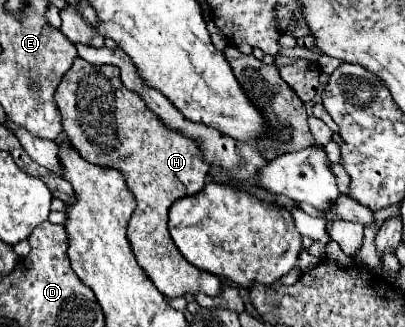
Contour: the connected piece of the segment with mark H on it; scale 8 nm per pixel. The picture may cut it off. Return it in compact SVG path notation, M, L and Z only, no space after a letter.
M76 57L56 89L56 105L62 115L62 129L70 145L88 163L118 169L136 197L136 209L128 221L128 241L138 265L166 297L184 293L220 293L220 279L188 263L168 233L168 209L176 199L196 195L206 185L208 163L198 143L178 131L168 129L160 117L148 109L138 93L130 93L120 81L114 65L90 65Z

